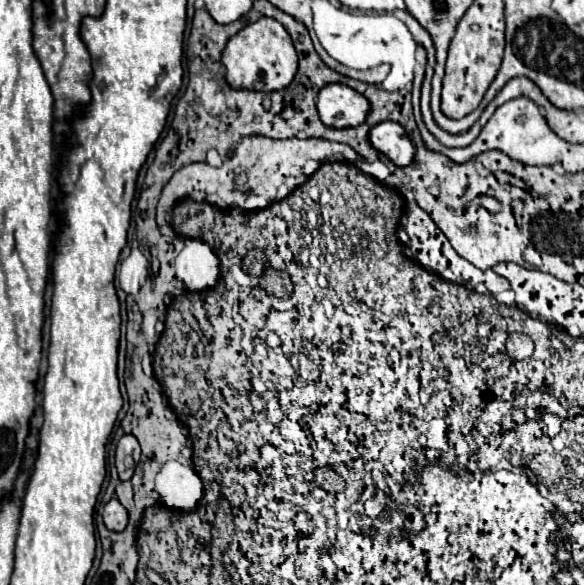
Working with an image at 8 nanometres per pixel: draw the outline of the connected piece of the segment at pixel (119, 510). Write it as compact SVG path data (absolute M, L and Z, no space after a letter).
M112 498L112 500L104 506L102 518L104 518L106 528L112 530L112 532L122 532L122 530L126 528L126 524L128 524L128 512L126 512L126 508L118 502L118 498Z

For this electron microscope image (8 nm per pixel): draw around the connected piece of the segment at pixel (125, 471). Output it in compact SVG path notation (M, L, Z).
M126 434L120 438L116 446L116 468L122 482L130 480L134 474L134 468L140 462L140 444L132 434Z

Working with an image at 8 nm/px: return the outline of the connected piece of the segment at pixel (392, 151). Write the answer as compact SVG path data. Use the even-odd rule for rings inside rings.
M380 122L370 130L372 146L388 156L396 166L410 166L416 156L416 146L398 122Z

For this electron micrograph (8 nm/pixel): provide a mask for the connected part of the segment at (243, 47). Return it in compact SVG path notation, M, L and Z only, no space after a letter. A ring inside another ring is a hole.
M260 18L248 26L244 26L236 36L228 40L224 48L222 62L226 66L226 80L232 88L246 90L284 90L290 86L298 72L298 56L292 44L290 34L284 26L274 18Z

